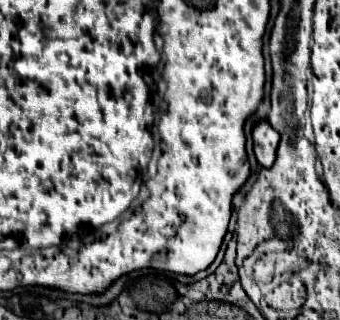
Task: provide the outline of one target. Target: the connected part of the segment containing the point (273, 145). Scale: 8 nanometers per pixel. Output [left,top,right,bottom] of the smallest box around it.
[253,122,279,168]

